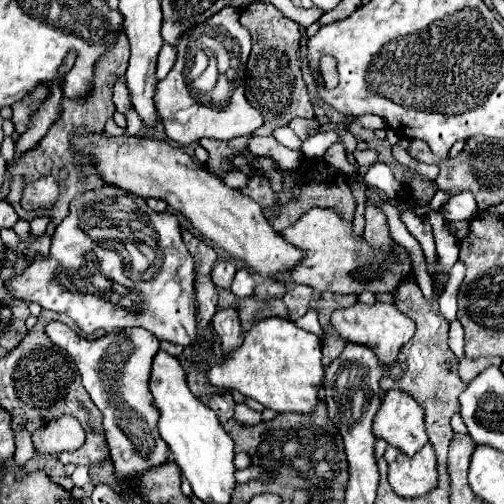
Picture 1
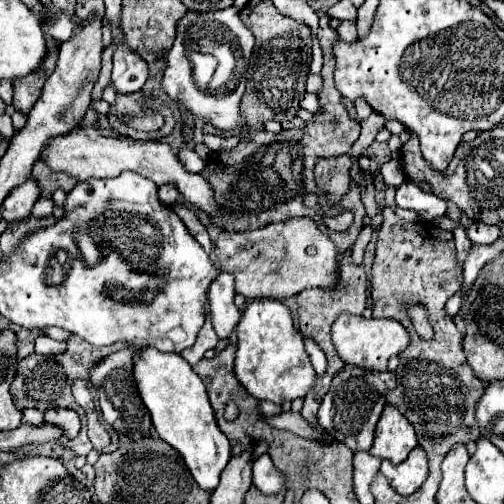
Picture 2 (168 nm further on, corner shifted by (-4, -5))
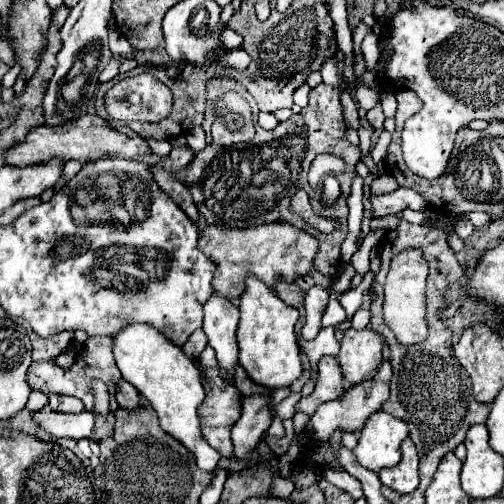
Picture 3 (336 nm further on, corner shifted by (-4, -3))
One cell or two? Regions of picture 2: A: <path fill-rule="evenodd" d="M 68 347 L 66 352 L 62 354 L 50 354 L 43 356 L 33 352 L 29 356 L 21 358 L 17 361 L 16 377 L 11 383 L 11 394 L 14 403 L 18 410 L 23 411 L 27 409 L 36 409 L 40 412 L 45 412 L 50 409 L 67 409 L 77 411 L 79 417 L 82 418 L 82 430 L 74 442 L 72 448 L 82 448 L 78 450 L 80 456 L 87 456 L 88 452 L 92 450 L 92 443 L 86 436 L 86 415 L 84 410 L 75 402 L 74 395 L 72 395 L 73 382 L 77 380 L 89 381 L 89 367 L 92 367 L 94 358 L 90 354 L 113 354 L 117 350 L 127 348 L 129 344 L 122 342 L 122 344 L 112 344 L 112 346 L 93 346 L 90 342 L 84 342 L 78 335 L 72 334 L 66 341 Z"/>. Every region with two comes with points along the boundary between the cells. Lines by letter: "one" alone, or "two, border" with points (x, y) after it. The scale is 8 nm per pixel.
A: one

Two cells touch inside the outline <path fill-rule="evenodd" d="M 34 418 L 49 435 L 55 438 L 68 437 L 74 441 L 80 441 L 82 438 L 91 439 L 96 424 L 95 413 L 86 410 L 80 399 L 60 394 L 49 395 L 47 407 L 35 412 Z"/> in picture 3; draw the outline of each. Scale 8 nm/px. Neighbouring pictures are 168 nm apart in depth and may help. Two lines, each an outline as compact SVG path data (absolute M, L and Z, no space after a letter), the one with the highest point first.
M60 394L49 395L47 407L49 407L50 410L53 410L53 412L69 414L80 414L82 410L85 410L85 406L80 399L76 399L74 396Z
M49 407L35 412L37 423L55 438L68 437L74 441L91 439L96 424L95 413L82 410L80 414L53 412Z

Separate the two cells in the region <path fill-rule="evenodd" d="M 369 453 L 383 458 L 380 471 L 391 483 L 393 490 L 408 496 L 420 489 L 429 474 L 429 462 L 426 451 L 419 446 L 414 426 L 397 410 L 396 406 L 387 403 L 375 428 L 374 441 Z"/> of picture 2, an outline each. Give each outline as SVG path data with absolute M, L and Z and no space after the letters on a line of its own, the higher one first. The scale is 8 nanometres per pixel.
M387 403L377 422L369 453L400 464L418 445L414 426L396 406Z
M417 446L400 464L392 464L383 459L380 471L391 483L393 490L403 496L408 496L420 489L429 474L429 462L426 451Z

